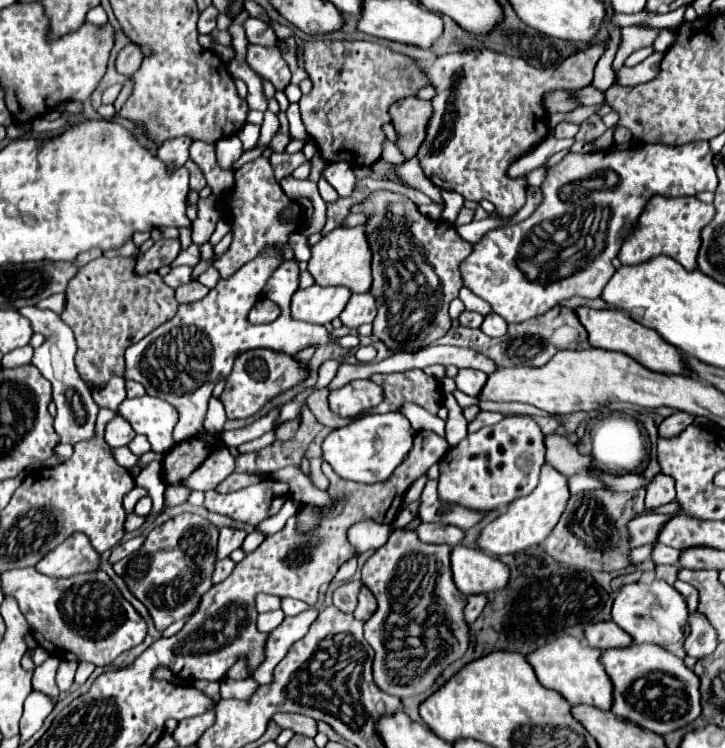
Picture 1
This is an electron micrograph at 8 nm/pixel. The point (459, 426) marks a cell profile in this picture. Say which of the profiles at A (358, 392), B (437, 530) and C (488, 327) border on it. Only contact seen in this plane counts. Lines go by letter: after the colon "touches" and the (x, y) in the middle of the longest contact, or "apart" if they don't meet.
A: apart
B: apart
C: apart

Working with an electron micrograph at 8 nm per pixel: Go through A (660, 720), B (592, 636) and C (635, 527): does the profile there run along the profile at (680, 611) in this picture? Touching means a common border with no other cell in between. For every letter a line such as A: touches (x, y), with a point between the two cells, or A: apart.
A: touches (651, 643)
B: touches (623, 629)
C: apart

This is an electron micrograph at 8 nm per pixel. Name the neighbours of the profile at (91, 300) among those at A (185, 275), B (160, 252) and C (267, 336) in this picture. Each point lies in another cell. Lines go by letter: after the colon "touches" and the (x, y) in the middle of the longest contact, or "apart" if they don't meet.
A: touches (168, 284)
B: touches (141, 274)
C: touches (143, 338)

